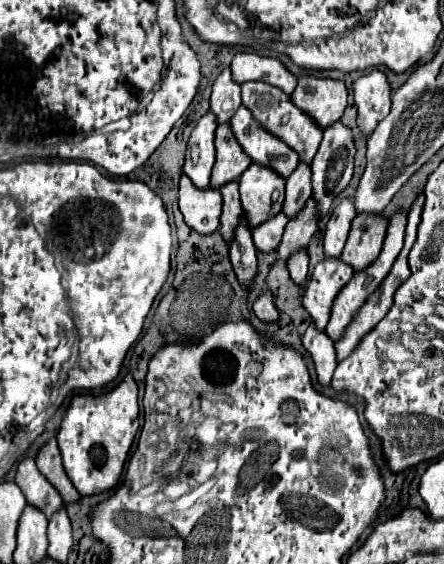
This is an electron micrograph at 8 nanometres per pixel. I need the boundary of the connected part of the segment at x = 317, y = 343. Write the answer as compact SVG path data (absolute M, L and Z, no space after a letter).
M312 324L312 326L308 326L308 330L302 336L302 344L314 358L320 384L328 386L330 378L334 374L334 368L338 364L336 348L332 344L332 338L326 334L326 330L318 330L316 324Z

